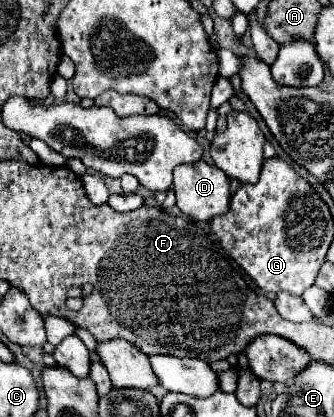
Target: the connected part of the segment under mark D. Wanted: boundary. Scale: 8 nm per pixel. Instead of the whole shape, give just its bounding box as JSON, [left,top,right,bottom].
[173,161,231,221]

